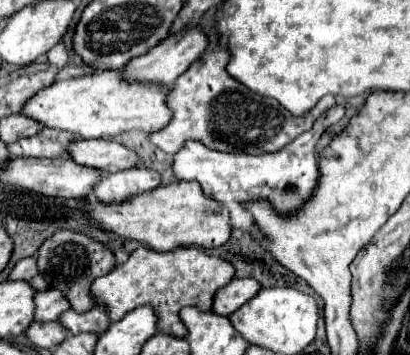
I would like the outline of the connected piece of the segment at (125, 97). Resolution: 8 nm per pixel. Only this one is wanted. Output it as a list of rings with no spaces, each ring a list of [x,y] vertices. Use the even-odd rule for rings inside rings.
[[[95,71],[77,79],[57,81],[35,93],[19,111],[43,127],[71,131],[81,139],[113,137],[131,129],[159,131],[169,123],[169,107],[165,107],[167,87],[149,83],[129,83],[121,77],[121,71]],[[63,125],[63,127],[55,127]]]

